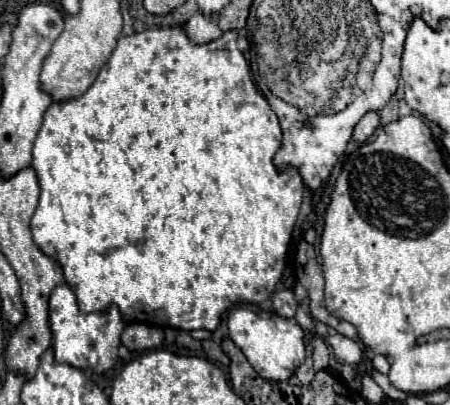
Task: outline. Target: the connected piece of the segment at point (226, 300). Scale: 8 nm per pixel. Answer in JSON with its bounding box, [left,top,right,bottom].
[31,26,305,332]

